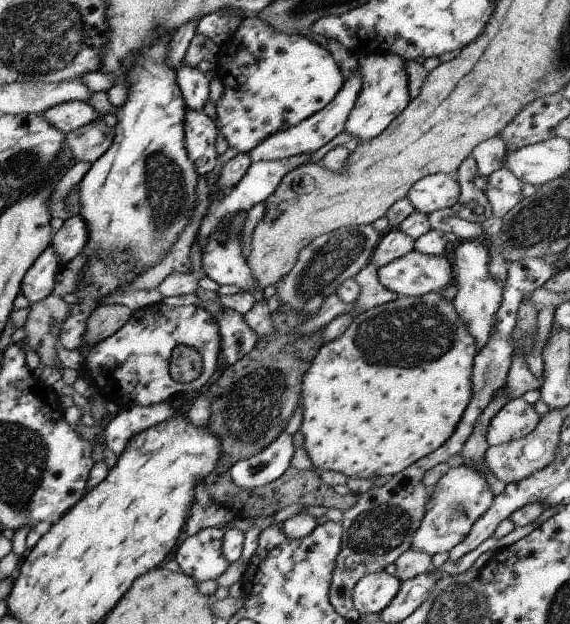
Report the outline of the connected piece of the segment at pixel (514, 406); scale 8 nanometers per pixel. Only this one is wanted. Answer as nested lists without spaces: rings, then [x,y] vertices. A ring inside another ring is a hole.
[[[522,397],[509,400],[492,417],[486,442],[491,447],[522,438],[538,426],[541,416],[534,409],[534,405]]]

